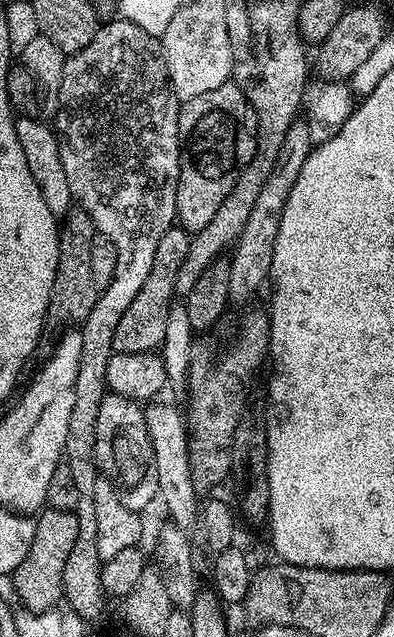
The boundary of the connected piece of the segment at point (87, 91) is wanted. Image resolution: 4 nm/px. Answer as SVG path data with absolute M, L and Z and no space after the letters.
M119 16L107 20L95 31L93 40L85 44L76 54L64 61L61 72L61 88L57 95L59 111L55 114L53 129L61 148L61 165L69 180L69 192L83 210L93 220L98 233L109 236L117 247L117 272L109 280L99 295L97 304L81 324L81 368L77 372L77 384L73 392L73 408L69 412L69 429L65 432L63 457L69 464L69 472L77 488L77 541L73 544L63 569L62 601L68 602L83 618L99 618L103 614L105 591L101 582L103 562L97 552L97 512L93 508L93 491L101 476L99 465L95 463L97 448L97 416L101 404L107 397L107 377L105 368L114 351L113 332L125 308L133 304L137 292L145 285L145 279L153 268L157 244L169 228L176 225L175 205L177 204L177 184L179 183L179 107L180 99L171 89L167 61L163 43L156 35L137 28L137 24Z

